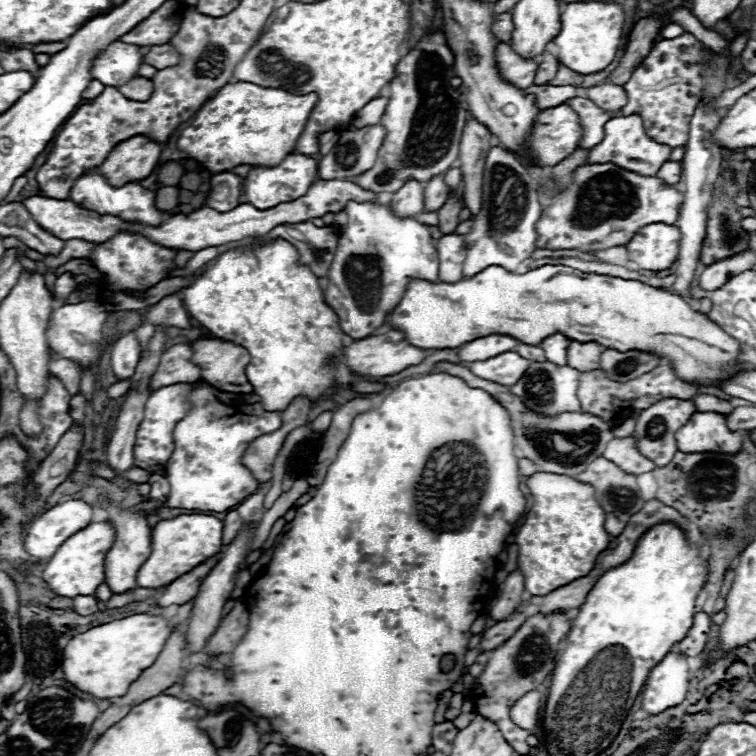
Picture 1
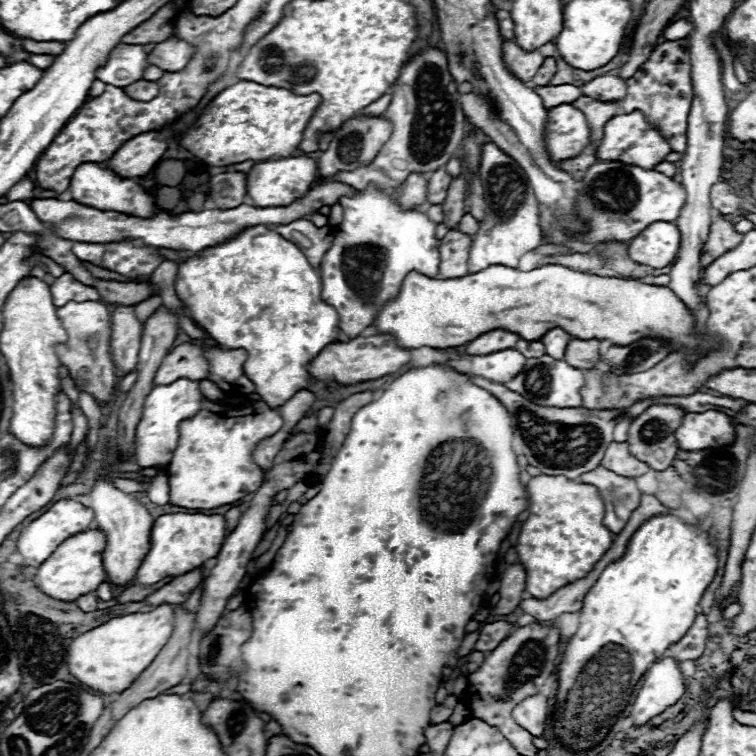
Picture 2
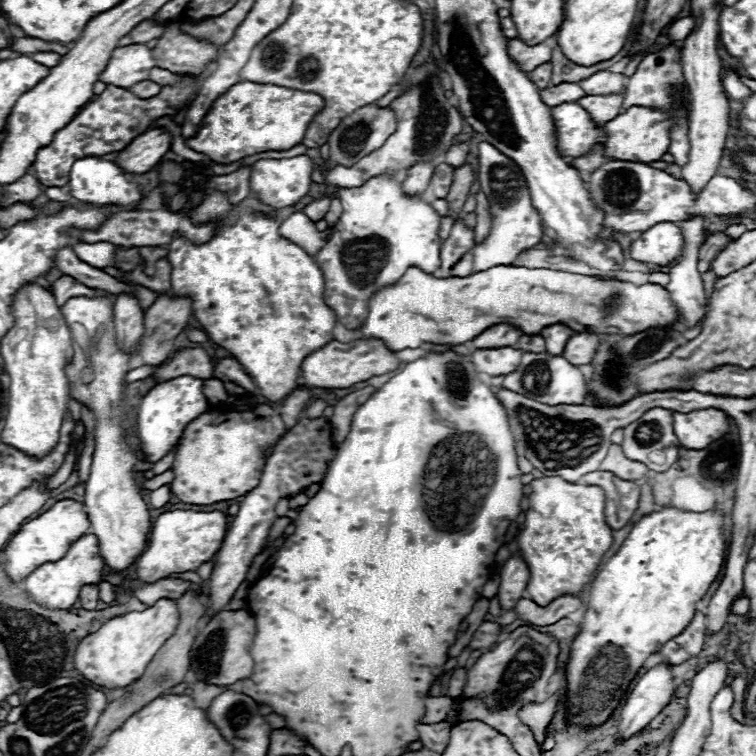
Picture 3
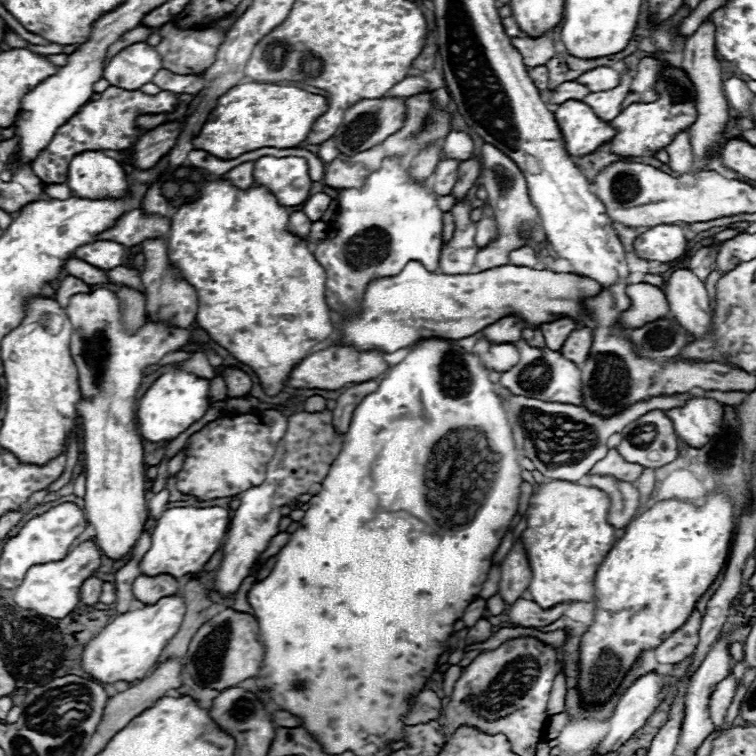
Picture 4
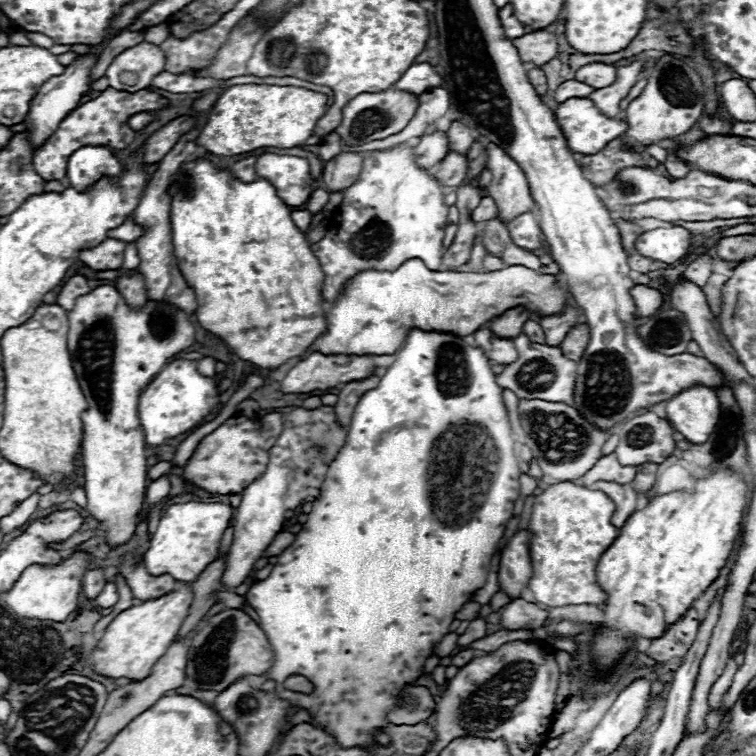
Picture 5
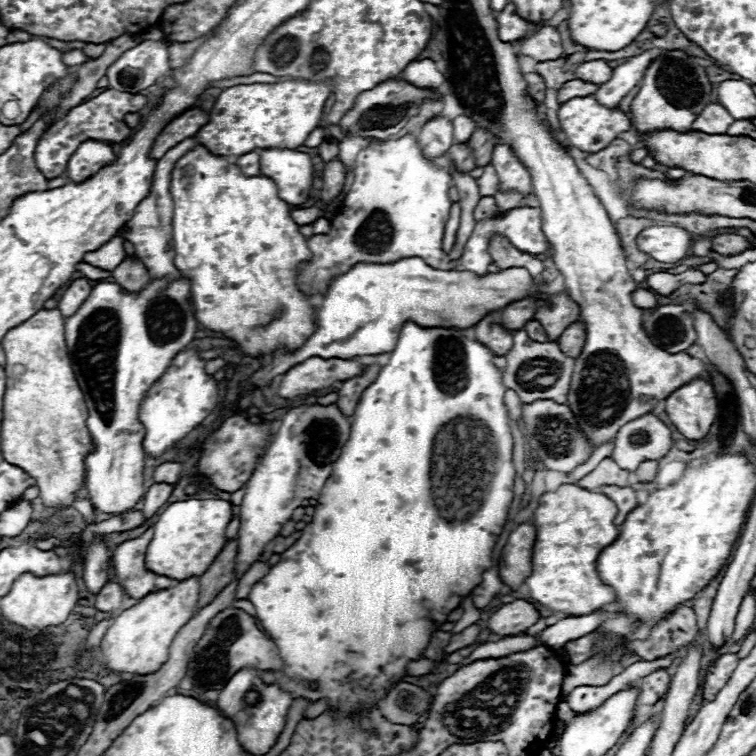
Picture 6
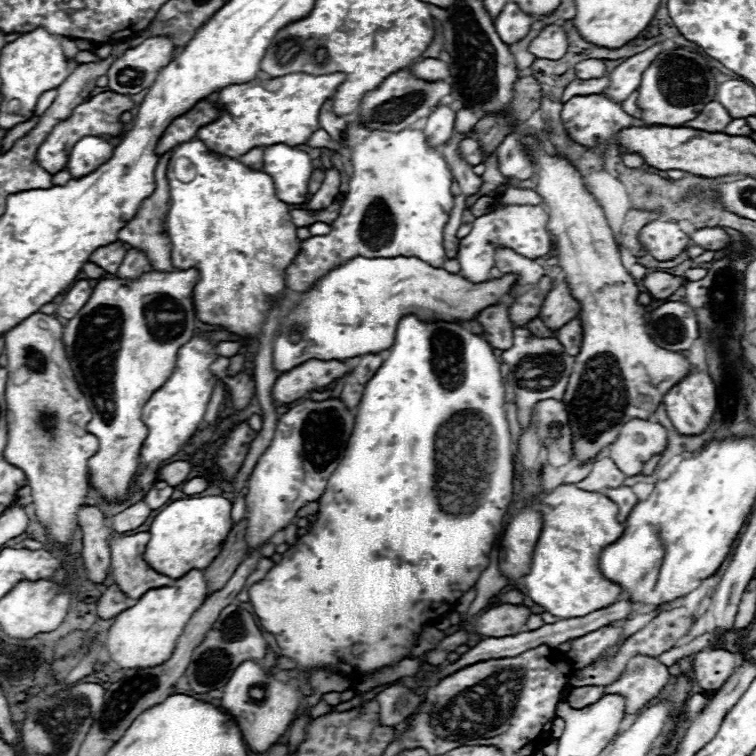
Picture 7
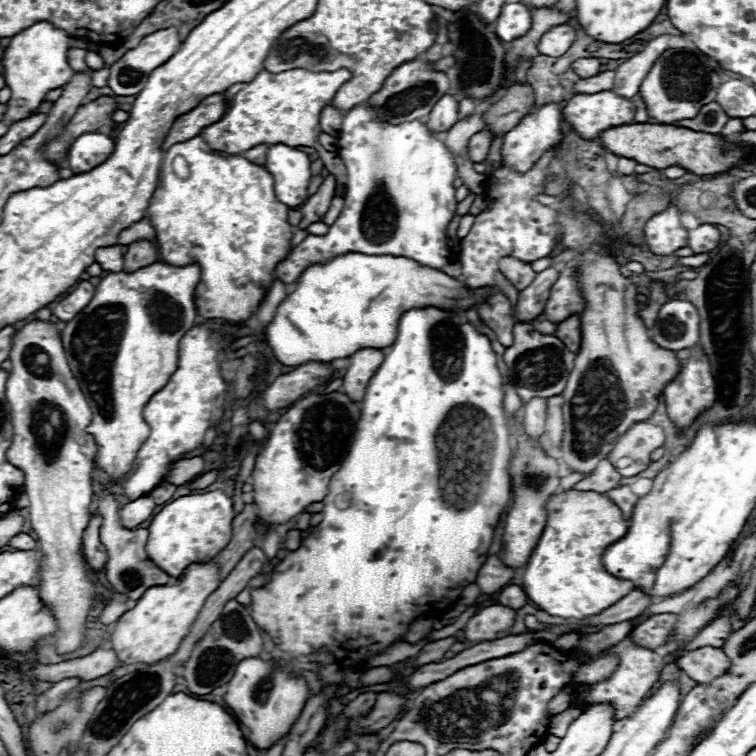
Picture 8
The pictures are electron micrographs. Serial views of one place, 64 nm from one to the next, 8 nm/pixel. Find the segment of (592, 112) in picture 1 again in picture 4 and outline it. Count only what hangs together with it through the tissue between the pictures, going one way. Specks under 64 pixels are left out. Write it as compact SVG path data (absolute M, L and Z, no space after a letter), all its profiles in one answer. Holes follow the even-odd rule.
M624 70L620 74L620 86L608 90L608 92L594 92L594 94L588 94L584 98L584 104L588 104L596 116L600 116L602 120L614 120L620 112L622 112L622 100L624 96L628 94L630 90L630 82L632 82L632 70Z

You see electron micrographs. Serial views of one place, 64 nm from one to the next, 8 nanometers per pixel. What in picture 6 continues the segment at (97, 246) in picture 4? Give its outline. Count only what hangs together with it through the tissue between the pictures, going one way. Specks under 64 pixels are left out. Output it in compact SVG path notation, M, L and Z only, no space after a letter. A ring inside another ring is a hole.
M116 236L112 240L108 240L108 244L100 246L96 252L86 252L84 262L88 262L90 266L112 272L126 258L126 252L124 252L122 244L124 244L124 238Z

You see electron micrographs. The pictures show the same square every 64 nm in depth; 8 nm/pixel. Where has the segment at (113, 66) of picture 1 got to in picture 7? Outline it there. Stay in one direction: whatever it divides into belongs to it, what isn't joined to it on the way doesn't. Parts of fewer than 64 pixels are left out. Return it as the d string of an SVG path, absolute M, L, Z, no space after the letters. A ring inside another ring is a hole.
M164 36L146 38L136 48L126 50L108 68L108 88L118 94L138 94L152 86L160 68L172 60L174 44Z

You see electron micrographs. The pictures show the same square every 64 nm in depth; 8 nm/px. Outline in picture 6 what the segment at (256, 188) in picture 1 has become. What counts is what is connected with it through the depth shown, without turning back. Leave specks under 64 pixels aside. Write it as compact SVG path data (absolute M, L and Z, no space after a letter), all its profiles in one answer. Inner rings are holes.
M270 148L260 152L260 172L278 186L278 196L300 206L312 196L312 160L308 154L290 148Z

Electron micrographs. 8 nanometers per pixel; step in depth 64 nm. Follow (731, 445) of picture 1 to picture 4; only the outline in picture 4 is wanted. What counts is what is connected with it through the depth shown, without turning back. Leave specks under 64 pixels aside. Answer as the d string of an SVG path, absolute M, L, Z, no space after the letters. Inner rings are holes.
M694 398L684 408L666 412L674 424L674 432L692 448L702 448L722 428L722 406L712 398Z

